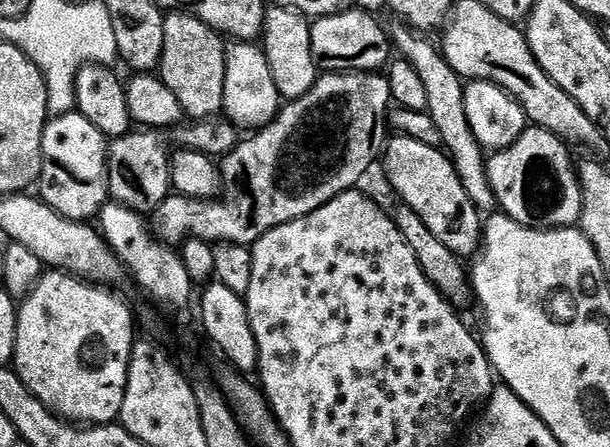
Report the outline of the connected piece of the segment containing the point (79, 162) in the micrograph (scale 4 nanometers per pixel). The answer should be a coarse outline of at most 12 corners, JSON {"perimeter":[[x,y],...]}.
{"perimeter":[[50,117],[39,197],[89,220],[110,201],[109,142],[91,120]]}

